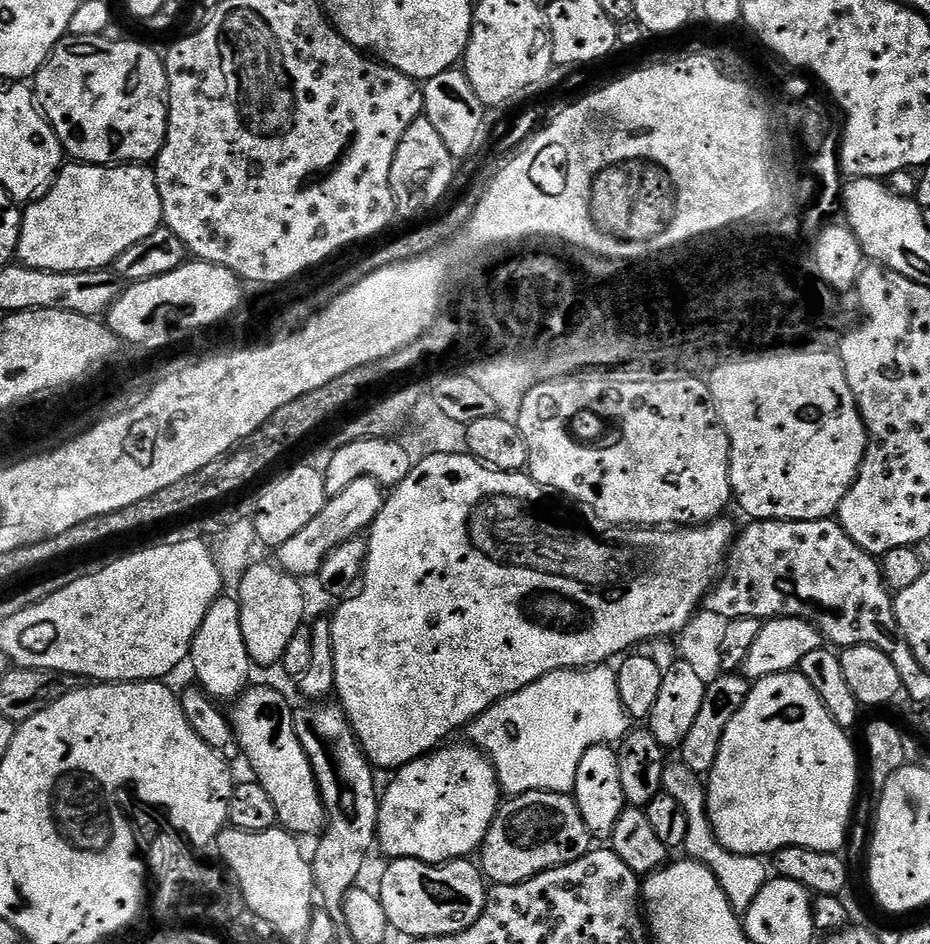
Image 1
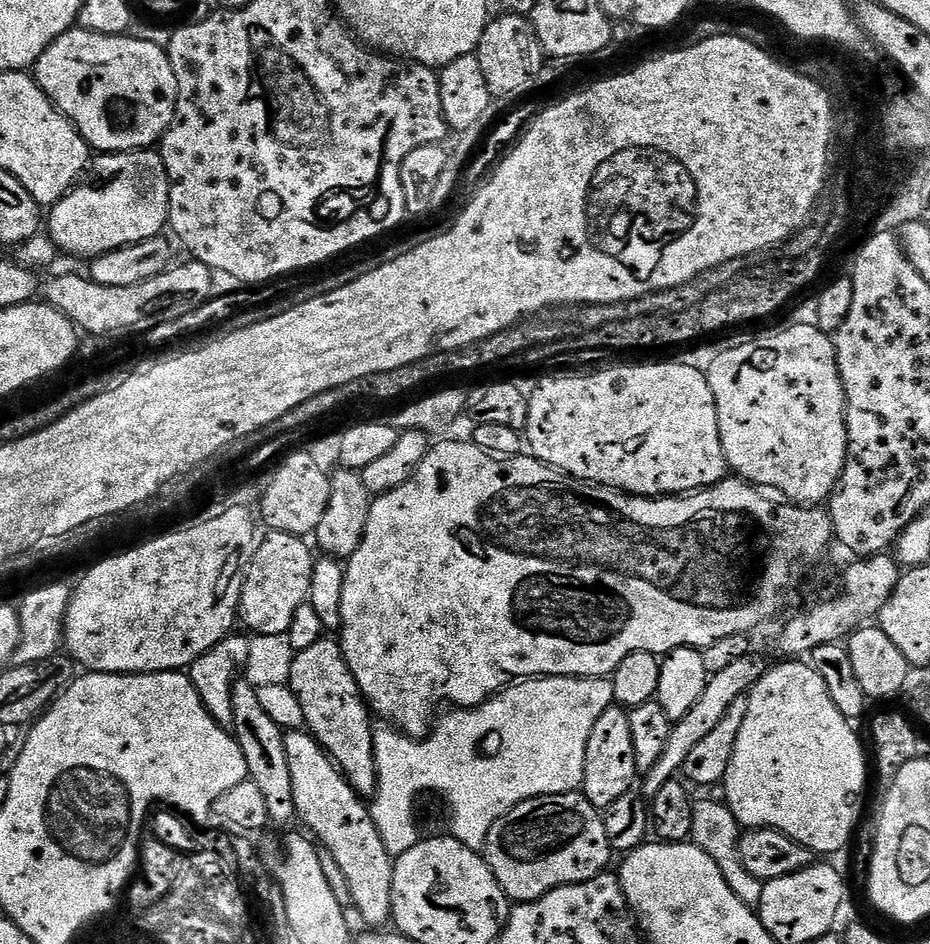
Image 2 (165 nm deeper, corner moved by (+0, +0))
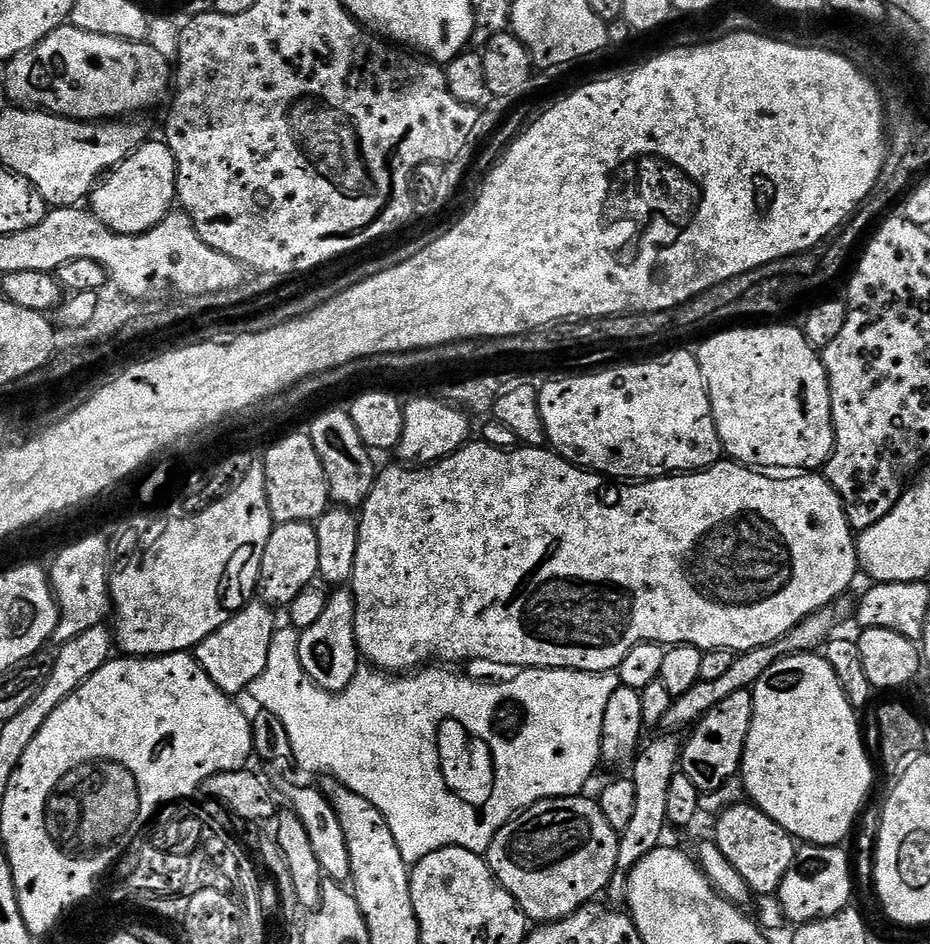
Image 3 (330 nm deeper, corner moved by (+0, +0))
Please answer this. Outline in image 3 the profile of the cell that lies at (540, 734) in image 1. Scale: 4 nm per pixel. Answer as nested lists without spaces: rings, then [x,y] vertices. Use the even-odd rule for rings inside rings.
[[[291,626],[277,627],[274,638],[270,642],[270,658],[266,658],[266,670],[262,670],[262,674],[258,674],[258,678],[254,678],[250,689],[250,696],[260,703],[259,707],[265,712],[274,714],[274,718],[278,718],[278,722],[282,722],[282,726],[286,730],[286,734],[292,743],[292,760],[300,768],[305,768],[308,772],[320,772],[325,768],[325,773],[337,780],[338,784],[344,785],[345,788],[354,790],[354,794],[358,794],[362,798],[366,798],[366,802],[370,802],[377,810],[386,818],[386,822],[390,826],[390,834],[394,834],[394,842],[398,842],[398,850],[402,850],[402,858],[408,865],[417,864],[422,858],[426,858],[426,854],[434,854],[434,850],[442,850],[443,848],[461,848],[462,850],[470,850],[481,854],[487,853],[490,842],[494,838],[494,834],[498,834],[498,830],[502,830],[502,826],[506,826],[515,816],[520,815],[524,809],[531,804],[538,803],[539,800],[553,800],[559,796],[578,796],[585,791],[584,787],[588,784],[588,779],[596,772],[596,767],[601,767],[600,759],[600,743],[602,742],[602,717],[606,715],[606,706],[610,703],[610,694],[614,694],[614,690],[621,688],[619,675],[615,671],[611,672],[574,672],[570,668],[526,668],[515,673],[513,680],[504,680],[501,684],[483,684],[480,680],[467,680],[464,676],[459,676],[456,672],[447,672],[444,666],[428,666],[423,670],[413,671],[411,674],[389,674],[380,671],[379,668],[371,666],[361,666],[357,668],[354,678],[350,682],[350,686],[346,686],[346,690],[341,692],[327,692],[322,690],[322,686],[318,686],[310,678],[310,674],[306,674],[306,670],[302,670],[302,662],[298,658],[298,646],[300,645],[300,632]]]

